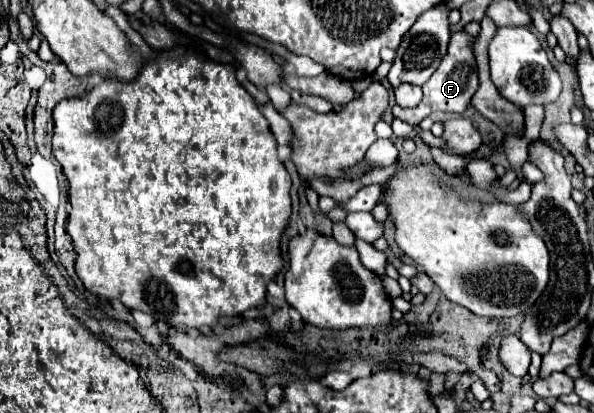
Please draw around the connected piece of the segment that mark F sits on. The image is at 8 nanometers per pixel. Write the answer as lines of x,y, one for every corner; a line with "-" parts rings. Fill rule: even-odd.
457,31
451,35
449,41
449,49
439,65
439,69
431,75
431,79
423,85
423,101
415,107
415,109
401,109
395,105
393,107
394,117
403,119
405,123
410,125
419,125
421,119
425,119
429,113
433,111
449,111
449,113
463,113
473,97
473,93
479,87
479,79
477,79
477,63
475,63
475,55
473,55
473,37
467,37
467,33

